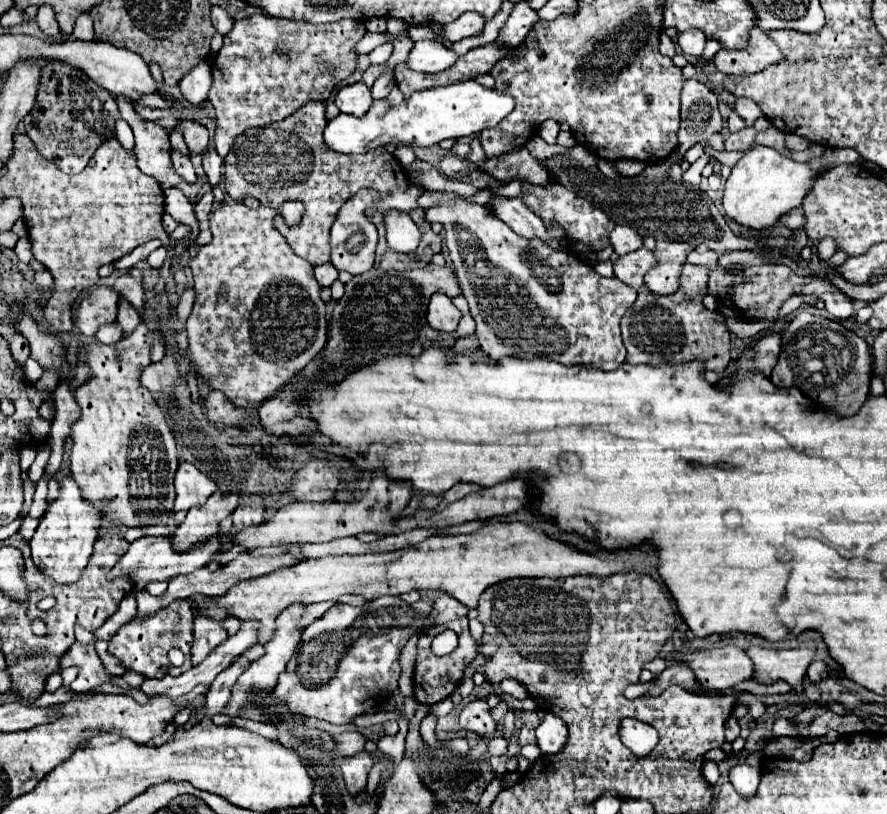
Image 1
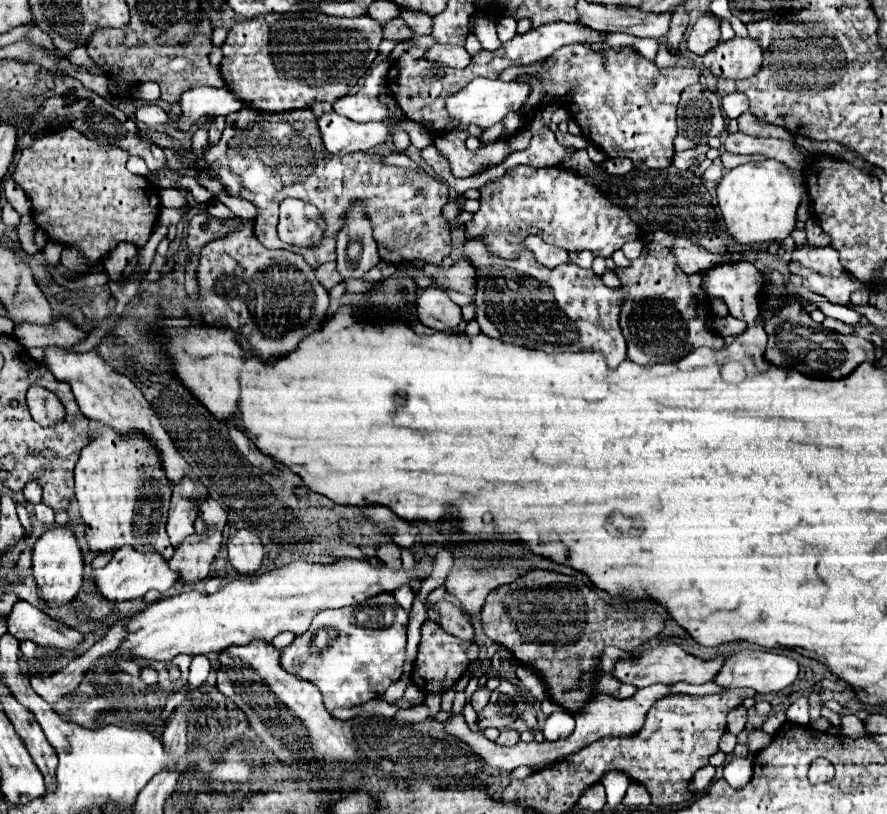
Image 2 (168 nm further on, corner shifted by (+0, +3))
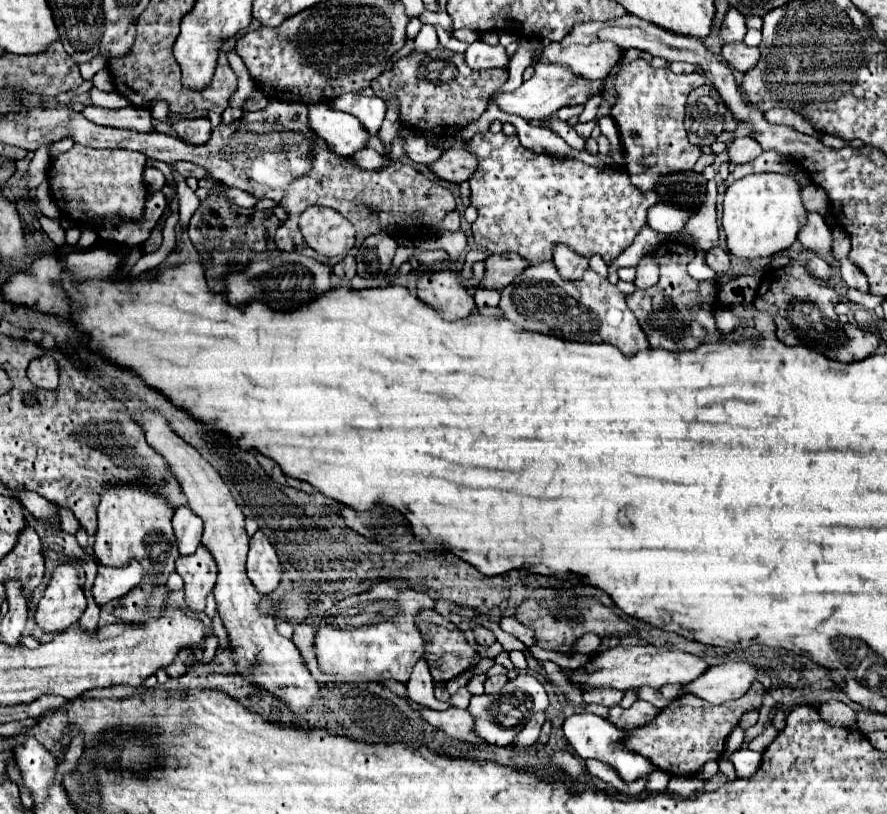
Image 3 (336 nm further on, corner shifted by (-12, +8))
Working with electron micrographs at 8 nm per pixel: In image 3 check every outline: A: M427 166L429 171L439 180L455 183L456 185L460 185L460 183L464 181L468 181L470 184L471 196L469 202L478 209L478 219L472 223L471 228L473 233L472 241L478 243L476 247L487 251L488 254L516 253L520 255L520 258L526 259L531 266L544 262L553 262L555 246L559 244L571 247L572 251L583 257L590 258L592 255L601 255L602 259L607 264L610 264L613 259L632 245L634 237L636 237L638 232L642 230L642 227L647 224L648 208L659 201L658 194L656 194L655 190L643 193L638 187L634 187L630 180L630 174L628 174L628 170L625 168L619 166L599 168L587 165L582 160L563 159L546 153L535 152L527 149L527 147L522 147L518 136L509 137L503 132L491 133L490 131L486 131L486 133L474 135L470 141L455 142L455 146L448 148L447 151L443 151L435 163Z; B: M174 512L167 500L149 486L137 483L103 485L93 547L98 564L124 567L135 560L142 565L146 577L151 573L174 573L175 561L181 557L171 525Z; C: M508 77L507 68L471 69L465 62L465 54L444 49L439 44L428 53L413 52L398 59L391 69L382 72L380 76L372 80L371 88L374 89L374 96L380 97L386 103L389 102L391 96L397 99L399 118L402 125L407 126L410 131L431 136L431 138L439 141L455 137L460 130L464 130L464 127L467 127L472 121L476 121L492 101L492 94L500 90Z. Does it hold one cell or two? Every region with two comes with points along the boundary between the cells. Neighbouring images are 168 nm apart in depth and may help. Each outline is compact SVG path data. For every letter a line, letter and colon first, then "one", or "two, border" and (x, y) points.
A: two, border (467, 142), (465, 147), (475, 156), (477, 163), (469, 180)
B: one
C: one

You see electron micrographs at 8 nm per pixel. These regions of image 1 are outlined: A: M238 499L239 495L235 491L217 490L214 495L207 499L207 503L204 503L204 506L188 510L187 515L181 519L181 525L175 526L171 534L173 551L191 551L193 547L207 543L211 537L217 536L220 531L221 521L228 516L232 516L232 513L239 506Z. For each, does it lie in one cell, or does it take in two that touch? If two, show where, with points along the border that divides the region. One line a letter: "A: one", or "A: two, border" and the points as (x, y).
A: one

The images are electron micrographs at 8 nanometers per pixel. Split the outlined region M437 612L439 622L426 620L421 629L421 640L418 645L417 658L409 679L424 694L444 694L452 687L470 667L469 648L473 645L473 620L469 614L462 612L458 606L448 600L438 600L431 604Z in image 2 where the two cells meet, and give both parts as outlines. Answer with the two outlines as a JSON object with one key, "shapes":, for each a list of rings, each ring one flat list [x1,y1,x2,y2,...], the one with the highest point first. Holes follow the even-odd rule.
{"shapes":[[[438,600,431,604,431,607,437,612,437,623,445,632,460,637,461,640,473,641,473,620,468,613,464,614,458,606,448,600]],[[432,619,426,620,421,629,421,640,418,645,417,658,414,661,413,669,409,679,411,684,416,686,424,694,444,694,452,687,470,667,469,648,473,641,461,640,445,632,437,622]]]}

